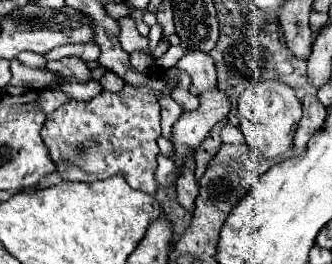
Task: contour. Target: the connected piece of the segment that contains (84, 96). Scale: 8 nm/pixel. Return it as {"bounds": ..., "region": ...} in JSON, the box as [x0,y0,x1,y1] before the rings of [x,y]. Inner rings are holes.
{"bounds":[60,79,102,101],"region":[[[90,79],[86,83],[68,83],[60,91],[70,93],[72,99],[76,97],[76,101],[90,101],[94,95],[102,93],[102,85],[98,83],[98,79]]]}

